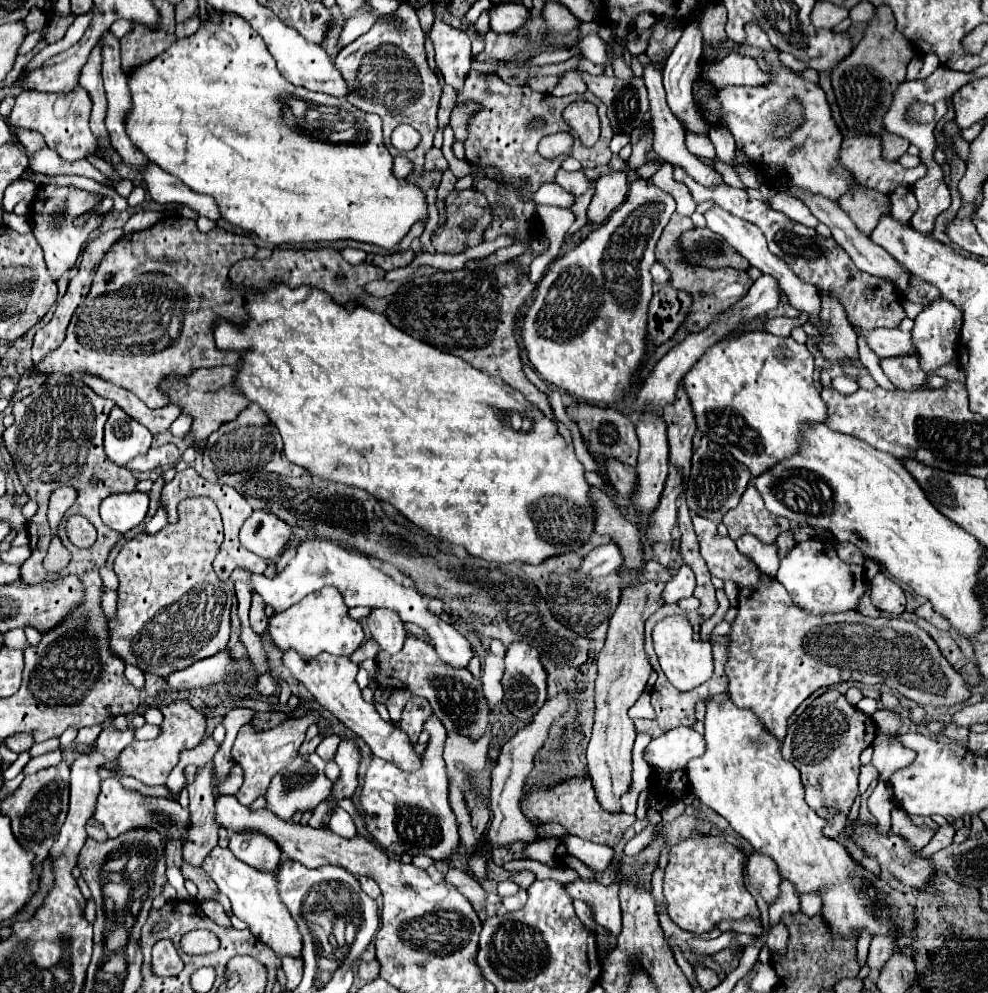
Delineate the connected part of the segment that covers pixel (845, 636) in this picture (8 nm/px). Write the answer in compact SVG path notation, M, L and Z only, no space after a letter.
M694 517L694 529L700 541L700 555L704 557L710 573L720 577L722 581L730 579L738 585L738 615L732 621L732 629L728 633L728 661L726 675L730 685L730 699L744 709L752 709L768 731L776 739L784 739L788 719L796 711L796 707L810 697L820 687L838 685L842 681L856 681L864 685L888 685L910 701L918 705L944 703L944 697L970 697L970 685L966 679L954 671L954 667L940 653L934 639L920 629L916 623L906 621L902 617L864 617L858 611L846 613L830 613L830 615L808 615L800 607L796 607L788 595L788 591L774 579L758 571L758 567L748 561L736 549L736 543L730 537L720 537L716 531L716 523Z

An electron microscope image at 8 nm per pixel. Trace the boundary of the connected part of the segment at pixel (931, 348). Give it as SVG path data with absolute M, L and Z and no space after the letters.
M936 297L916 317L916 325L912 329L912 341L918 353L920 365L926 373L934 373L940 365L954 359L958 337L960 337L960 327L962 327L962 311L958 311L958 307L950 303L946 297Z

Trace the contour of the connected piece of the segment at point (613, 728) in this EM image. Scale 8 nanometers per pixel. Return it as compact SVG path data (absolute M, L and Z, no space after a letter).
M640 583L638 587L628 587L622 601L610 619L610 629L606 633L606 645L597 659L595 680L596 715L594 731L586 751L586 761L590 769L590 779L598 797L598 803L610 811L620 813L620 797L630 791L632 785L632 747L636 739L634 721L628 717L628 709L638 701L646 689L646 681L652 673L652 665L644 651L644 623L646 619L662 607L664 583Z

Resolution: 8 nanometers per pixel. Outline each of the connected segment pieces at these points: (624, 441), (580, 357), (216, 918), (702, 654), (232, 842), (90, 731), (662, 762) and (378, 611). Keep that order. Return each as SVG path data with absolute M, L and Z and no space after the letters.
M572 405L566 409L570 419L578 421L578 429L582 431L582 437L592 451L602 453L604 457L616 457L622 463L634 467L638 457L638 437L634 431L634 423L624 417L620 411L612 407L598 407L598 405Z
M634 179L630 183L630 187L628 187L628 197L622 203L622 207L618 207L610 215L610 219L606 223L602 223L598 229L594 229L576 249L568 251L566 255L562 255L562 257L558 257L556 261L550 263L548 271L544 273L540 283L536 285L534 299L528 305L528 309L524 311L522 327L520 327L520 337L522 337L522 345L524 345L526 353L528 353L528 359L534 365L534 369L542 375L544 381L548 381L554 387L578 397L580 401L588 401L588 403L606 403L606 405L610 405L610 403L620 401L630 391L634 373L638 371L638 367L640 367L640 363L644 359L644 351L646 351L646 311L648 311L648 303L652 299L650 267L654 263L654 249L656 249L656 243L658 243L658 239L660 239L660 235L662 235L662 231L664 231L664 227L670 221L674 211L676 211L676 203L674 203L674 197L670 193L656 187L650 179Z
M204 901L200 905L200 908L207 917L212 919L218 925L222 927L229 927L232 925L224 911L224 908L218 902Z
M672 615L662 619L654 627L652 637L654 637L654 649L660 659L661 669L678 691L690 691L710 679L713 671L712 645L707 641L707 647L702 647L703 641L693 639L692 625L685 616Z
M254 831L232 833L228 839L228 849L236 859L262 871L272 871L282 855L280 847L270 837Z
M94 725L94 727L82 727L80 733L78 733L78 737L76 737L76 743L78 743L78 745L92 745L94 739L100 735L100 731L102 731L100 725Z
M676 727L650 741L644 751L644 759L652 769L678 771L686 769L686 763L694 757L702 757L706 751L704 737L692 727Z
M372 607L368 615L368 629L372 639L388 653L398 653L406 641L402 619L388 607Z

